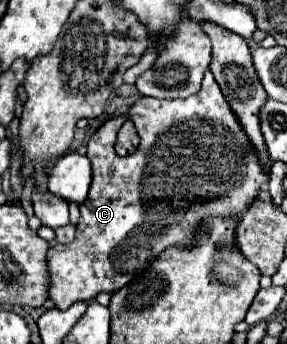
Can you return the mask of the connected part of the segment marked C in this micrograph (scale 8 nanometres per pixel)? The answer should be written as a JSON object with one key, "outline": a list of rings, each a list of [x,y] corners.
{"outline":[[[208,70],[198,94],[178,100],[160,100],[140,96],[134,110],[134,126],[140,136],[140,146],[134,154],[120,158],[114,152],[114,142],[126,116],[106,120],[88,142],[88,158],[92,162],[92,184],[84,204],[80,204],[80,220],[76,224],[76,238],[70,244],[56,244],[46,254],[50,272],[48,298],[58,310],[70,308],[74,302],[94,300],[100,292],[116,292],[138,274],[168,246],[190,246],[198,238],[198,230],[208,216],[242,216],[254,202],[266,174],[258,164],[256,152],[246,134],[238,126],[234,112],[222,96],[212,72]]]}

